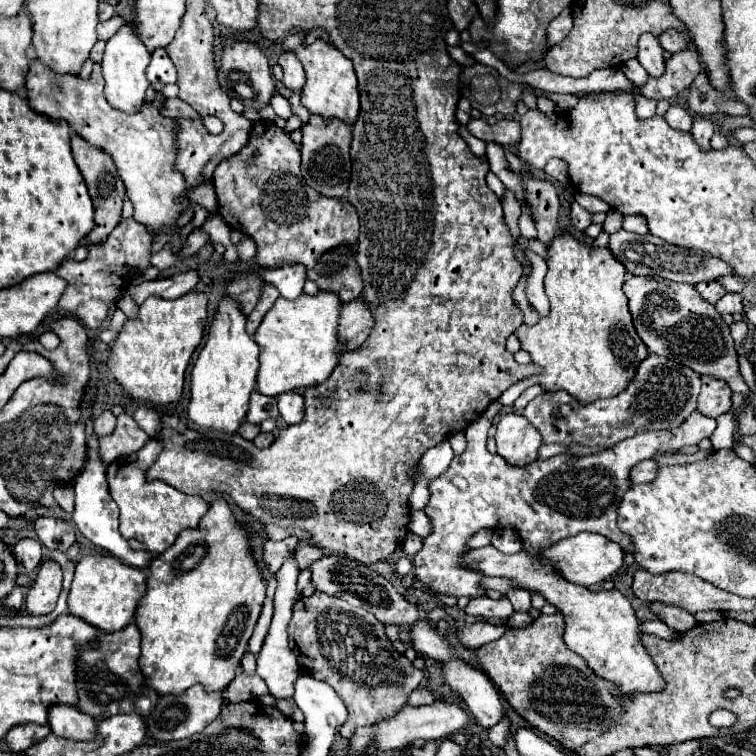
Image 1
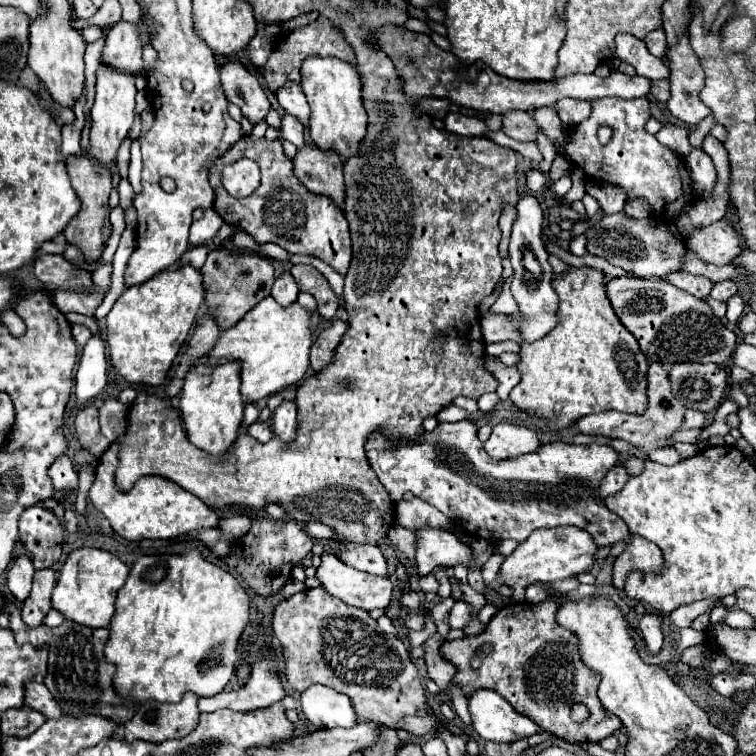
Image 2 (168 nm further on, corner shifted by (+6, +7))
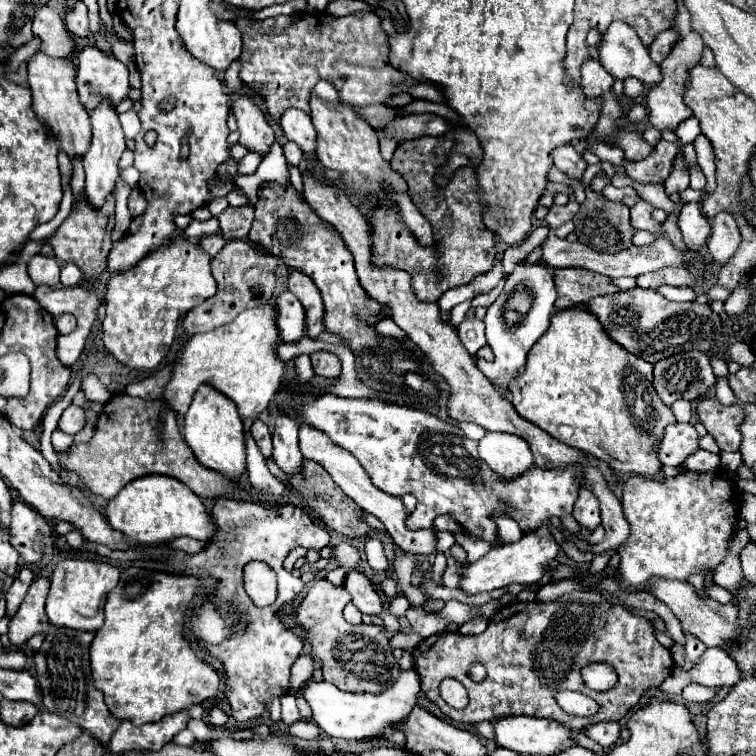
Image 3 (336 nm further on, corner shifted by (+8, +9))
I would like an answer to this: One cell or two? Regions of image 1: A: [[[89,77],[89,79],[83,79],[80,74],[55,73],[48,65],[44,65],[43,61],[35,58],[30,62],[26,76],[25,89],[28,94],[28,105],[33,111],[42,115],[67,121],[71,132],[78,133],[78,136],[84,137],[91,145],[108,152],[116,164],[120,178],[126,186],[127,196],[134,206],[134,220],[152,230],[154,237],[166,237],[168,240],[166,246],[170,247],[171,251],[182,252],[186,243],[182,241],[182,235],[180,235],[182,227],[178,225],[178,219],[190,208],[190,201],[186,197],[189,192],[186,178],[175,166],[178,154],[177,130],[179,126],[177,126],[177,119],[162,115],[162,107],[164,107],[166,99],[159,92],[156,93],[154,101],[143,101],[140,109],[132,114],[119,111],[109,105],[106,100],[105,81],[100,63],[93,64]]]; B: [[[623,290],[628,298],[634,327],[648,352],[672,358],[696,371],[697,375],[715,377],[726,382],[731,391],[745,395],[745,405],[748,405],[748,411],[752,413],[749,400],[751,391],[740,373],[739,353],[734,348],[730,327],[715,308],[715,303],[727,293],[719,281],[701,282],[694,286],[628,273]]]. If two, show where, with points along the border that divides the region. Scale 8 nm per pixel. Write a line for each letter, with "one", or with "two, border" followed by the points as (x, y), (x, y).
A: one
B: two, border (695, 286), (699, 294), (714, 305)

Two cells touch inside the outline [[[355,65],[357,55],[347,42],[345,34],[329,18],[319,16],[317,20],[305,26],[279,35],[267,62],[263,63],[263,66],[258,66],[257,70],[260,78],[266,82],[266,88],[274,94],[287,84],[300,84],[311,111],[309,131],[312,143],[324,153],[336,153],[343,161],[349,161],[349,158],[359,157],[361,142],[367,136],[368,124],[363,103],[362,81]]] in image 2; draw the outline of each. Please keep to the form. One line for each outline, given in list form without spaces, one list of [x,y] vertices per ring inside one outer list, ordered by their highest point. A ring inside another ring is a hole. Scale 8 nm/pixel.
[[[319,16],[317,20],[300,26],[291,32],[281,34],[275,40],[274,49],[263,66],[258,66],[260,78],[266,82],[266,88],[274,94],[287,84],[299,85],[301,83],[301,65],[310,57],[338,58],[350,65],[357,65],[357,55],[353,47],[347,42],[345,34],[335,26],[329,18]]]
[[[310,57],[302,63],[300,72],[300,85],[311,111],[309,131],[312,143],[324,153],[336,153],[343,161],[359,157],[361,142],[367,136],[368,118],[363,103],[362,81],[355,65],[333,57]]]

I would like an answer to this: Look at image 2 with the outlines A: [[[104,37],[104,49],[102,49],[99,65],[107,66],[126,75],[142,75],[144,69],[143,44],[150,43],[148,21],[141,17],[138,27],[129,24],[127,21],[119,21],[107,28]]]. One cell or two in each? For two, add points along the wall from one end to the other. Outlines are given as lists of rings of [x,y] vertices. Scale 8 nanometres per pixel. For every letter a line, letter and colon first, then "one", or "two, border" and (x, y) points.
A: one

